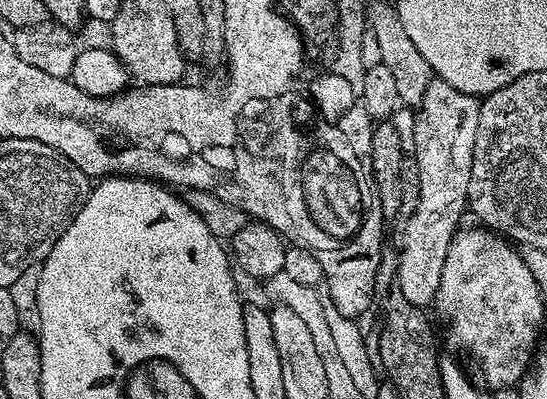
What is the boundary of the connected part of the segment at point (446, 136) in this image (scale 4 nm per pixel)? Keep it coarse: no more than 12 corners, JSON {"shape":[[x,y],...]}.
{"shape":[[433,79],[414,110],[420,202],[397,283],[434,302],[460,228],[480,104]]}

